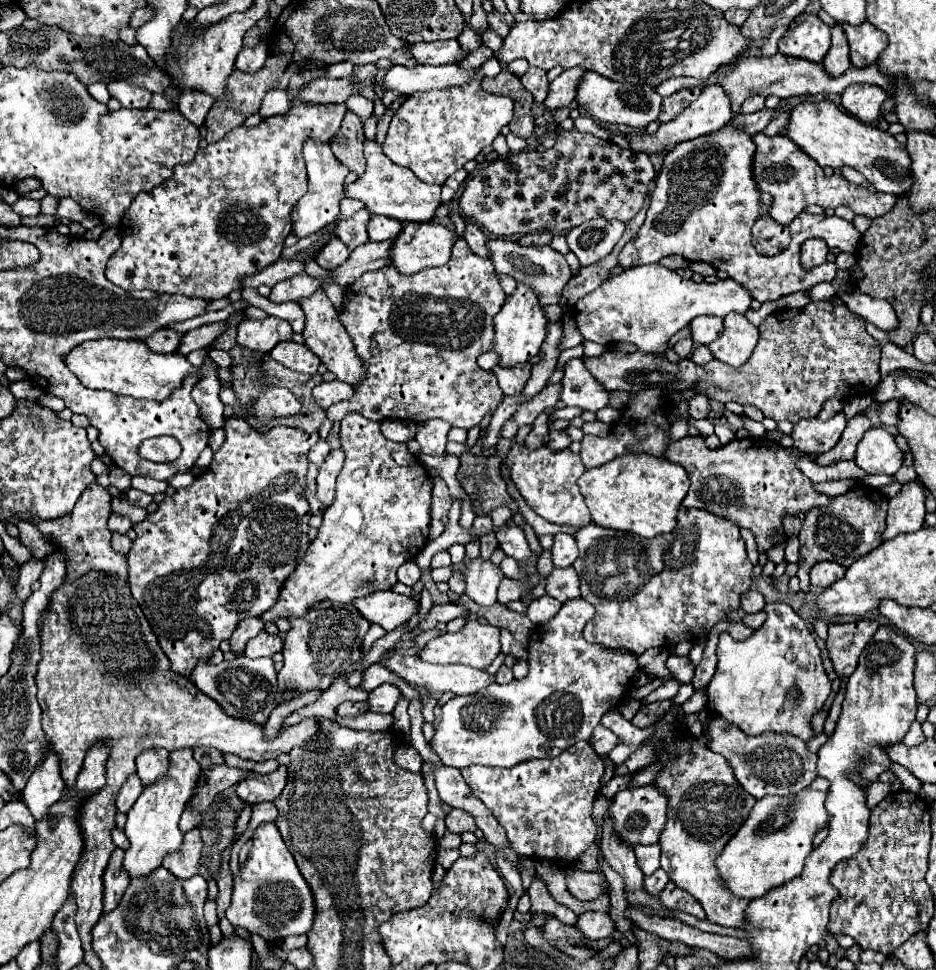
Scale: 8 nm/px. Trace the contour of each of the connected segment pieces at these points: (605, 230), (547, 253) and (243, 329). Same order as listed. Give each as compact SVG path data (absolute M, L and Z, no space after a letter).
M594 218L566 234L570 250L576 254L582 266L590 266L612 252L626 230L626 224L620 220Z
M492 238L492 240L488 240L486 246L490 250L490 258L492 258L498 274L508 274L518 284L526 284L528 288L532 288L542 306L558 304L558 298L562 296L562 288L572 278L570 266L560 252L552 250L550 246L528 246L526 248L510 238Z
M266 316L264 320L244 320L238 324L238 342L244 348L270 352L282 340L292 340L292 328L280 318Z

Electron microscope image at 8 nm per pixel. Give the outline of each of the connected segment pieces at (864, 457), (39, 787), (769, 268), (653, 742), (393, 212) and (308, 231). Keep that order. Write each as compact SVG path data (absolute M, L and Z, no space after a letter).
M878 426L862 436L854 462L868 474L894 474L904 462L904 452L892 434Z
M50 744L50 754L30 776L30 780L22 792L22 802L32 812L34 820L40 822L48 816L50 806L62 798L64 788L66 788L66 784L60 776L60 766L58 766L56 754L52 752L52 744Z
M726 124L724 128L720 128L712 134L704 134L700 138L680 142L674 150L670 150L662 162L658 176L656 176L656 188L650 194L650 208L646 212L646 220L644 220L642 228L638 230L636 238L630 240L624 246L624 250L620 252L618 264L624 268L634 268L638 264L658 262L670 254L680 254L690 262L708 262L716 270L728 272L728 276L732 280L736 280L738 284L742 284L752 294L752 298L758 302L774 302L786 294L792 294L798 290L808 290L810 286L814 286L818 282L834 280L837 269L835 263L826 261L818 268L806 272L800 266L800 246L808 238L822 238L828 246L836 246L844 252L856 250L862 234L858 230L854 232L852 222L846 222L838 216L828 218L828 216L814 216L814 214L802 212L790 222L790 246L786 250L782 250L778 256L772 256L772 258L760 256L754 250L754 246L750 244L751 229L755 221L763 213L768 212L768 207L761 203L761 193L754 182L754 172L752 172L754 154L756 154L756 144L752 140L752 134L748 134L740 128L734 128L732 124Z
M656 722L654 734L644 740L644 744L656 752L654 764L660 764L654 784L664 796L668 796L668 822L660 834L662 870L674 884L690 892L702 904L710 922L744 928L744 908L748 906L748 900L732 896L722 886L714 858L744 824L756 798L736 782L732 766L722 754L708 750L704 742L688 732L680 732L676 724Z
M376 142L364 144L366 156L366 172L354 184L348 186L348 198L362 200L372 214L384 214L396 218L400 222L430 222L440 202L440 186L438 184L424 184L414 176L412 170L404 166L396 166L384 152L382 146Z
M306 142L304 144L304 160L306 160L306 170L308 170L308 192L302 200L292 210L292 234L296 238L306 238L312 236L332 222L336 222L340 214L340 200L344 196L344 180L348 176L348 168L344 168L334 156L328 144L316 144L316 142Z

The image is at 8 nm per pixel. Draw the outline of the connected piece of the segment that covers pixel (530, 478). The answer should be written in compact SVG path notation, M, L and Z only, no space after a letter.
M514 444L504 460L510 468L512 482L524 496L526 504L548 522L560 524L560 526L572 526L582 528L590 522L588 506L584 504L578 488L578 478L584 472L584 464L578 454L570 450L550 450L546 446L538 450L526 450L522 444Z

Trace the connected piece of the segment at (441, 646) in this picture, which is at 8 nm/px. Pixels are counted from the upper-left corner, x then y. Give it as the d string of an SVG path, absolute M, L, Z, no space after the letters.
M468 620L466 626L460 632L454 634L444 634L434 640L430 640L418 654L420 660L426 662L436 662L436 664L466 664L472 668L488 668L492 660L500 652L500 630L490 624L480 624L478 620Z

